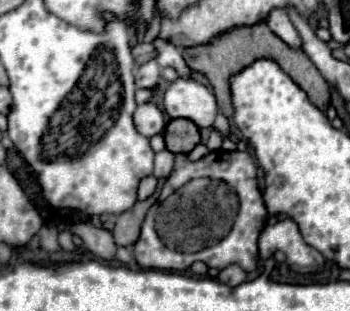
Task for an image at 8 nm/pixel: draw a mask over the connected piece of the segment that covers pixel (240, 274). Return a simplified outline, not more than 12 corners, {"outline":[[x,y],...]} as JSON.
{"outline":[[227,266],[219,274],[219,282],[235,288],[247,280],[241,266]]}

